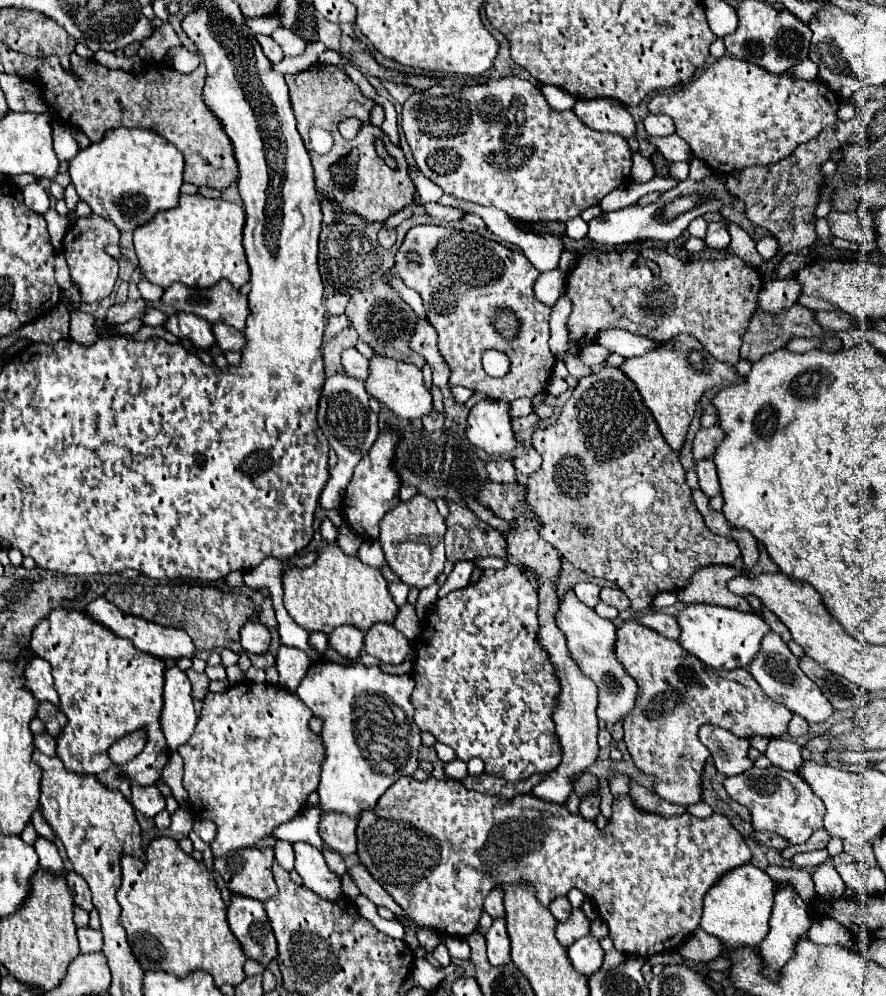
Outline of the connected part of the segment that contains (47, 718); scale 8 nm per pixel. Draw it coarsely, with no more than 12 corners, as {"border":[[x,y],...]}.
{"border":[[41,703],[39,719],[51,737],[67,725],[65,713],[53,703]]}

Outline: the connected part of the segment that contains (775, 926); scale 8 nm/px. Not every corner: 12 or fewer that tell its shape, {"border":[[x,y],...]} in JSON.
{"border":[[791,883],[775,891],[769,933],[759,945],[775,979],[809,931],[811,907]]}

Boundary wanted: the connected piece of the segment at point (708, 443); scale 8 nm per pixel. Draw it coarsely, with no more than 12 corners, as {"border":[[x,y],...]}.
{"border":[[719,425],[699,429],[693,447],[693,461],[713,457],[723,441]]}

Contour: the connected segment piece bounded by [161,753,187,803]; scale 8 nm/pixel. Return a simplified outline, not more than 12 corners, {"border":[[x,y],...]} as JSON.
{"border":[[173,753],[163,769],[161,779],[171,787],[179,803],[187,801],[181,785],[183,761]]}

